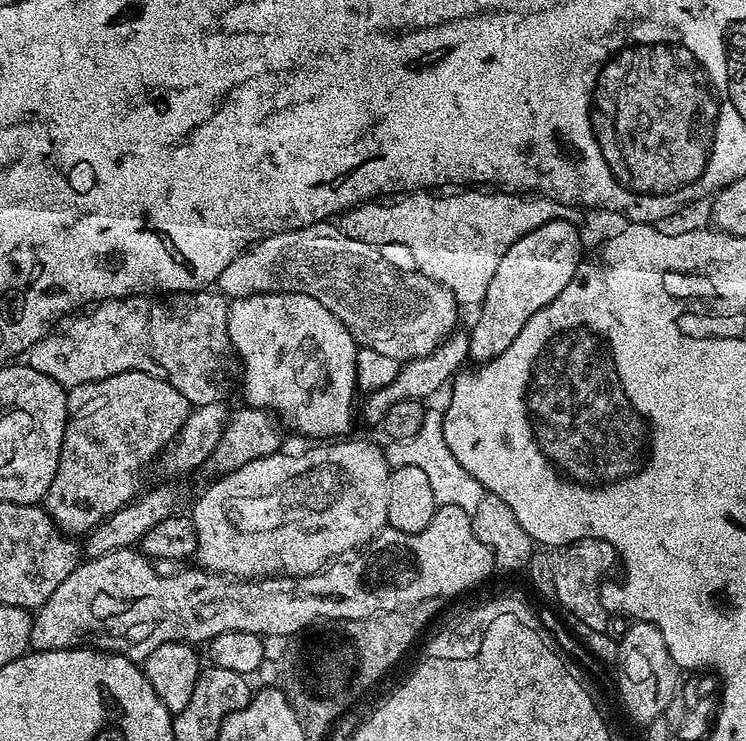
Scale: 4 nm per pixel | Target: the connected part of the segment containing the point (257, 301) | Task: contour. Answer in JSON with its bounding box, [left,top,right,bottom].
[228,292,350,438]

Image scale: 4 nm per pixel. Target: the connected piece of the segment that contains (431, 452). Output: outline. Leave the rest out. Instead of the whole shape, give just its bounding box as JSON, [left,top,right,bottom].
[383,407,486,514]

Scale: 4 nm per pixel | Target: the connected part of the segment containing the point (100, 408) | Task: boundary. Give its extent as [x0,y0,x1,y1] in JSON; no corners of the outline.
[42,372,190,534]

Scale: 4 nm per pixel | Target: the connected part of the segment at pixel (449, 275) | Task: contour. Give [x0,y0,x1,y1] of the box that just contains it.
[338,190,582,306]

